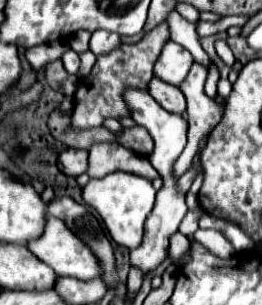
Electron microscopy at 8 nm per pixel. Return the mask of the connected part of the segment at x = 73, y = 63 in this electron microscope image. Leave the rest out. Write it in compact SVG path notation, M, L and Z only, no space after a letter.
M69 50L69 52L63 54L61 60L63 60L63 66L65 66L65 70L69 74L77 74L77 70L79 70L79 56L77 56L77 52Z

